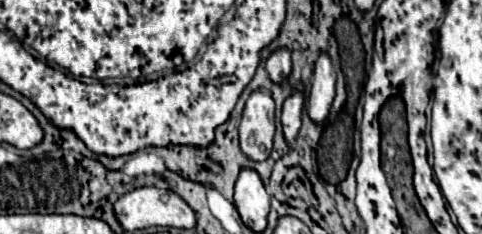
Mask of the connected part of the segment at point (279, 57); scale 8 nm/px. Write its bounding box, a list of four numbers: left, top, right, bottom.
[265,49,291,85]

